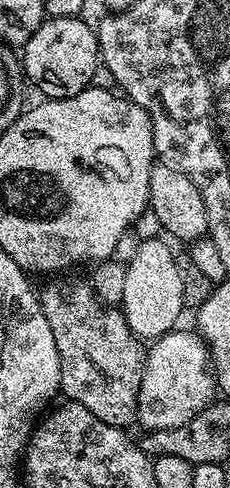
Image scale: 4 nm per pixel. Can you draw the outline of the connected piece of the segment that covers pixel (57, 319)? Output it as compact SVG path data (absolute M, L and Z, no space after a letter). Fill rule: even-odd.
M69 276L50 277L46 281L49 283L39 290L43 316L51 324L51 336L55 336L59 352L60 393L68 401L83 404L103 424L128 427L128 422L135 418L146 347L131 332L124 313L97 299L88 281L65 277Z

